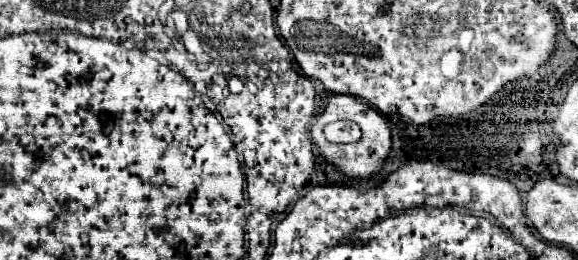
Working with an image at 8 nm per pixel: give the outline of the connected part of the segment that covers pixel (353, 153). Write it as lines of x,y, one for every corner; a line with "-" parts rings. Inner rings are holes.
333,95
329,99
329,105
325,107
323,115
315,119
313,127
311,127
311,137
317,143
321,155
331,161
333,165
337,165
337,169
349,177
369,177
379,173
383,159
389,155
391,149
391,133
389,133
389,123
387,119
373,107
369,107
367,103
361,103
361,99
353,97
353,95
-
339,119
351,119
361,127
361,139
355,143
347,143
347,145
333,145
327,143
323,137
323,127
327,123
339,121

